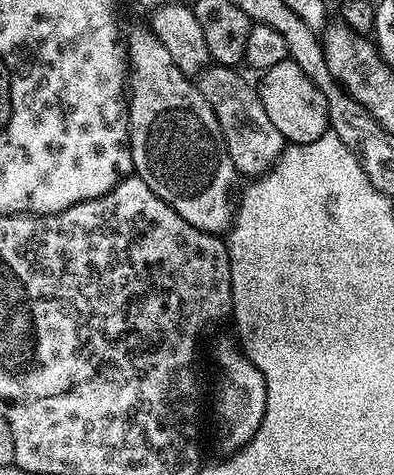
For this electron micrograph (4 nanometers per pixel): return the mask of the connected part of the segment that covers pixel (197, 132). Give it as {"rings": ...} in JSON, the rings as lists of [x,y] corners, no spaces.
{"rings":[[[151,28],[132,29],[126,33],[126,76],[128,102],[128,145],[132,148],[132,168],[158,199],[165,201],[186,223],[207,233],[219,234],[229,228],[234,216],[232,184],[238,174],[224,146],[224,136],[218,127],[218,119],[200,94],[199,84],[190,82],[189,74],[180,70],[178,63],[170,59],[170,51],[158,43]]]}

